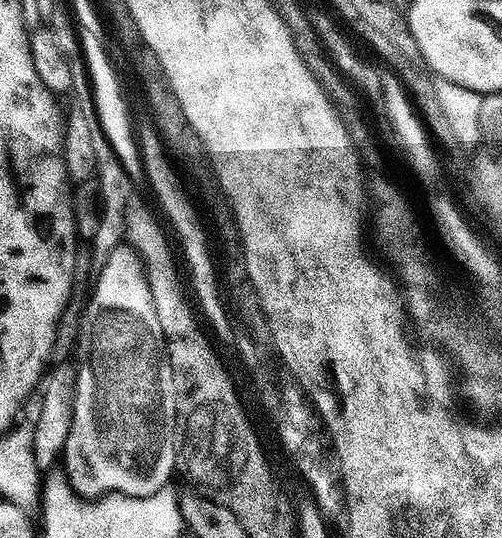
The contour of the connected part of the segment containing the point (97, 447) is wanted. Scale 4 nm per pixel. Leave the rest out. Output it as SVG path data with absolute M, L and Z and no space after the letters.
M120 247L112 251L108 261L98 270L99 278L95 281L95 290L91 298L87 297L85 308L79 319L79 332L73 350L73 374L74 390L71 399L72 423L69 427L68 437L65 439L63 452L61 454L61 465L63 463L65 477L72 489L84 499L98 499L104 495L120 493L122 497L148 497L157 491L168 488L167 481L176 472L175 468L175 411L177 408L177 390L175 387L175 372L166 359L164 346L161 344L161 334L158 327L157 315L155 314L150 289L144 272L138 265L138 258L130 253L130 248Z

